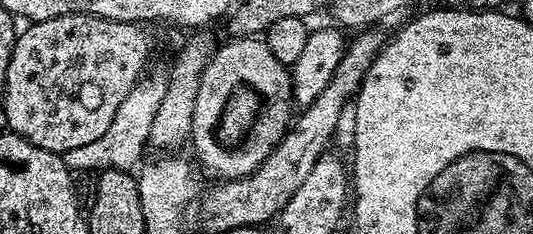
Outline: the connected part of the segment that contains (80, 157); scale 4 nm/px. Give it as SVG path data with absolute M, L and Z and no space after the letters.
M156 72L148 76L140 79L131 88L116 110L112 123L100 137L85 146L78 146L76 149L63 153L62 157L69 170L73 172L92 169L92 171L101 169L131 171L136 168L134 167L136 164L139 165L143 159L142 152L149 143L152 120L154 120L154 115L167 89L167 77L164 74Z

